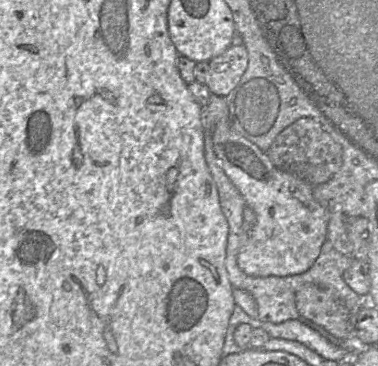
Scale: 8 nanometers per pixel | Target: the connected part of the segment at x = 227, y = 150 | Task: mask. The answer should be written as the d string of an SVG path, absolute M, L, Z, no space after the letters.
M230 122L219 123L212 139L225 174L256 215L256 222L237 257L239 268L252 277L286 277L308 271L326 241L328 227L328 213L314 198L314 186L276 168L268 155L237 133Z

